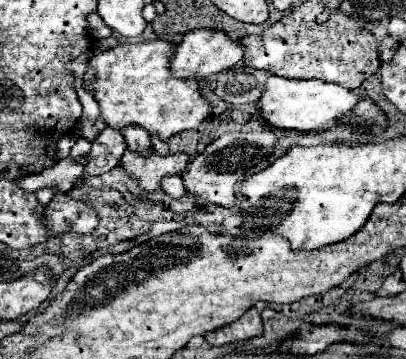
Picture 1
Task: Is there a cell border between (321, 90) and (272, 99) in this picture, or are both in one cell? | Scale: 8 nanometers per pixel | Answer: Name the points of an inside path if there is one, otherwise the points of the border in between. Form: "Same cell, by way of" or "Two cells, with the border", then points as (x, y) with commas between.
Same cell, by way of (316, 102)

